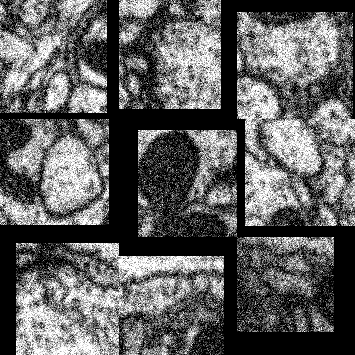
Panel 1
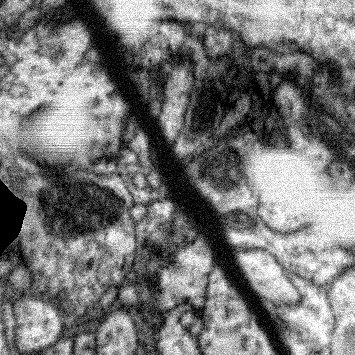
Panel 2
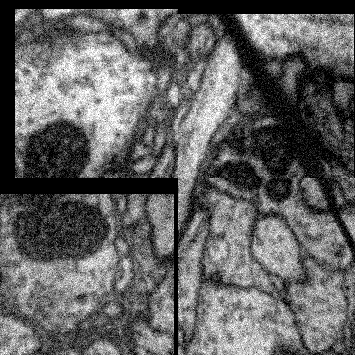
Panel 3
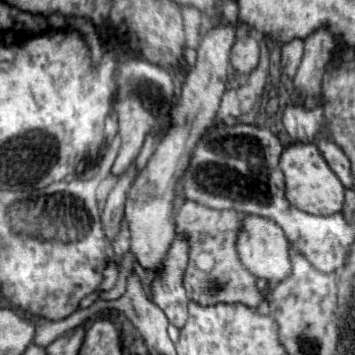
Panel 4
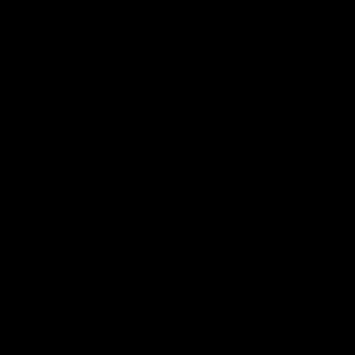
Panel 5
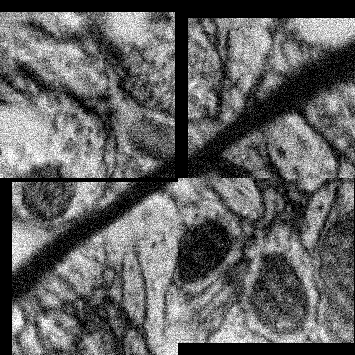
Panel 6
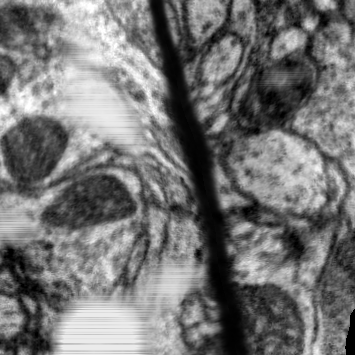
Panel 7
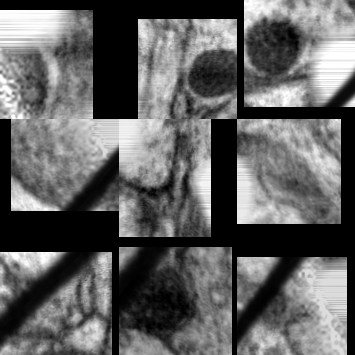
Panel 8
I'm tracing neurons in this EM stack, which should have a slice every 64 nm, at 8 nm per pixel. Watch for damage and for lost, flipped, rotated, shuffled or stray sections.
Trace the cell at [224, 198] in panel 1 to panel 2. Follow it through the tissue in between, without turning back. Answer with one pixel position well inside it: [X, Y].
[104, 167]

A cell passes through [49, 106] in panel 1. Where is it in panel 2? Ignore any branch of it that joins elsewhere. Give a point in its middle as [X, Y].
[183, 280]

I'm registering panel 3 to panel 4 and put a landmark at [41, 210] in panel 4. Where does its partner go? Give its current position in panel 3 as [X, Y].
[53, 223]

